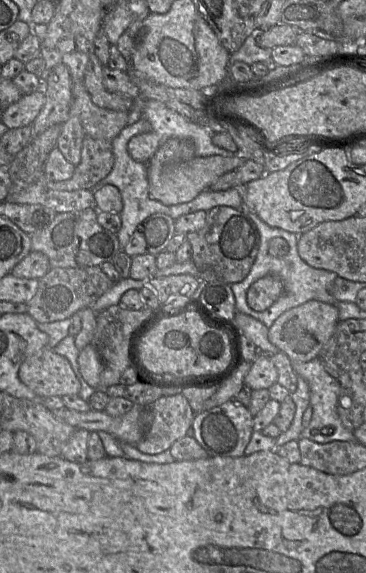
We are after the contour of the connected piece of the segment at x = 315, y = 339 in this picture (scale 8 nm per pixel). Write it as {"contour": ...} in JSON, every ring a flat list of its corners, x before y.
{"contour":[[311,300,279,316,269,328,268,337,270,342,284,352,292,363,309,362,318,358,321,349,333,335,339,322,336,305]]}

